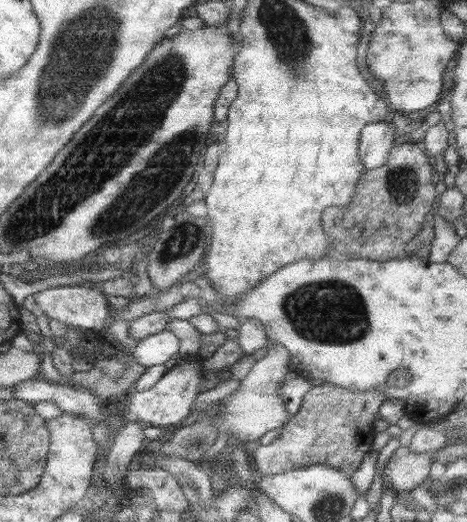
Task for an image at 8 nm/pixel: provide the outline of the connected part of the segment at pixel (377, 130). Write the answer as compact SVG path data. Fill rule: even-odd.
M385 121L367 124L360 133L358 158L360 164L368 169L380 168L386 163L388 153L394 146L396 128Z

